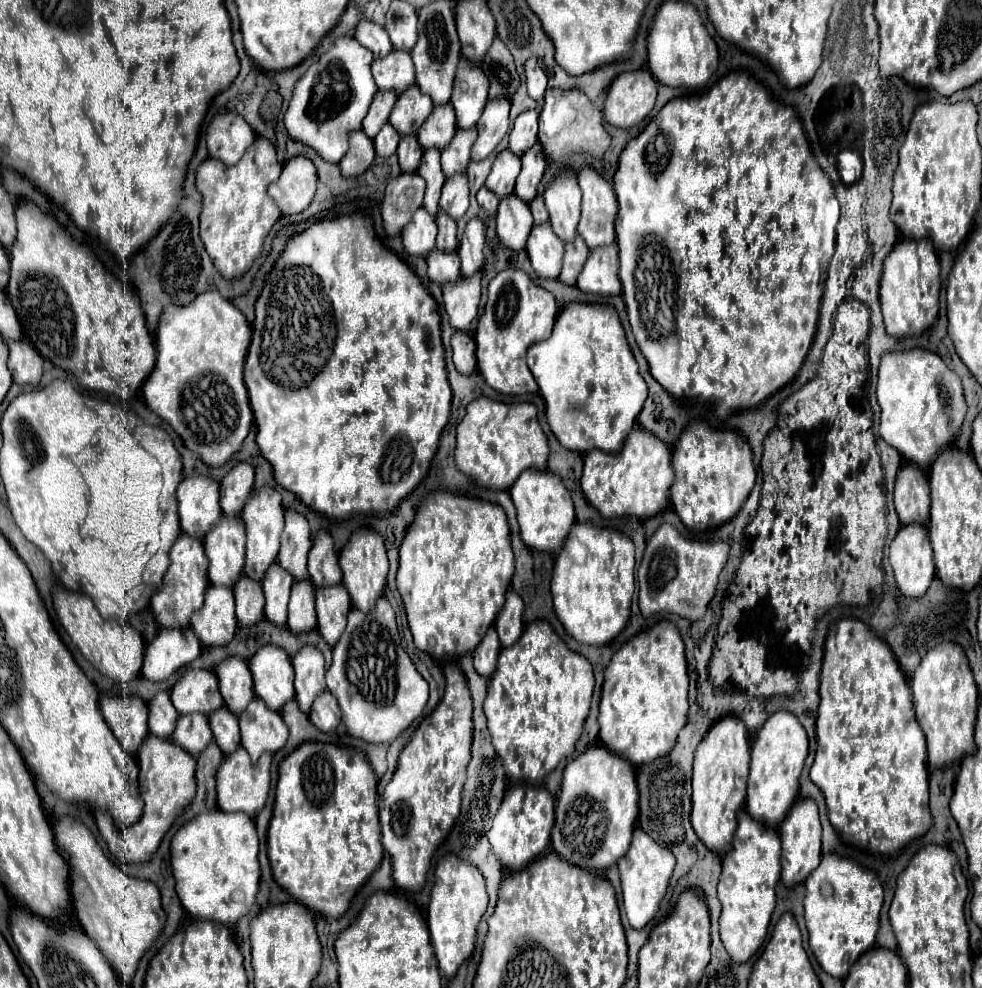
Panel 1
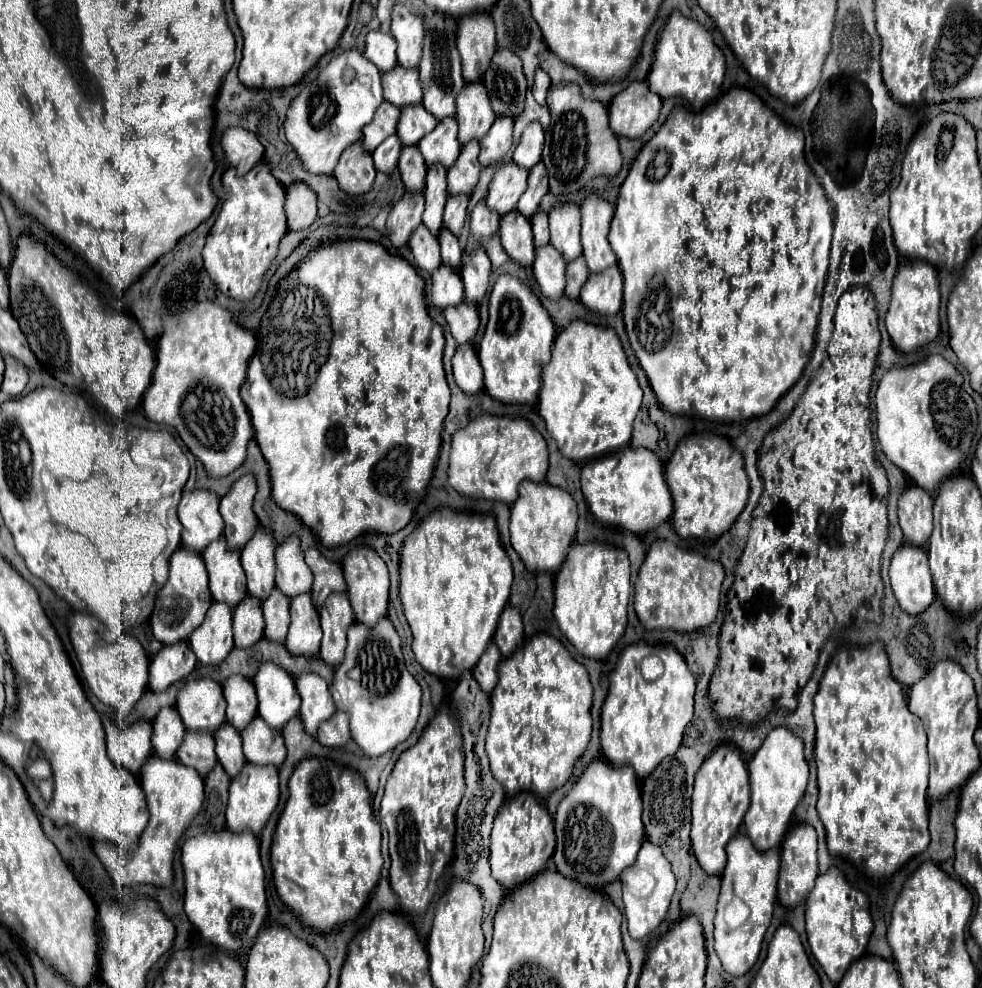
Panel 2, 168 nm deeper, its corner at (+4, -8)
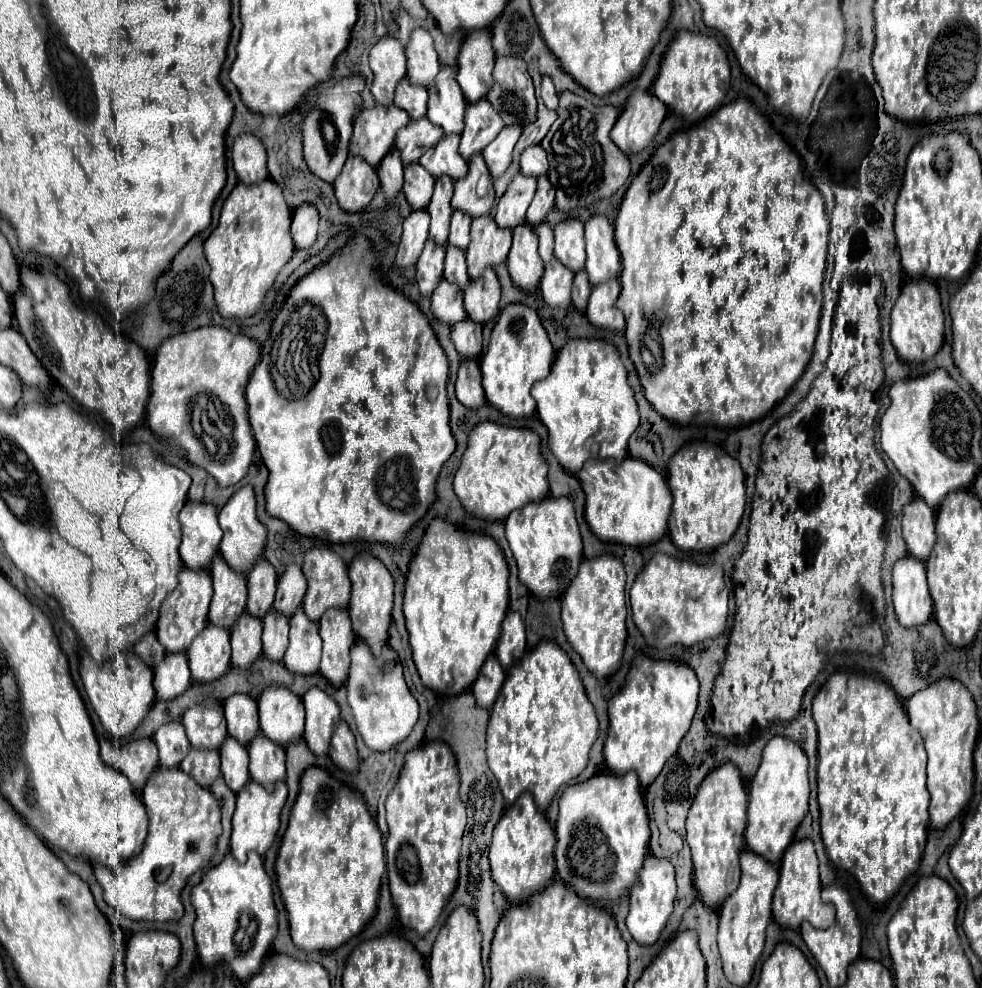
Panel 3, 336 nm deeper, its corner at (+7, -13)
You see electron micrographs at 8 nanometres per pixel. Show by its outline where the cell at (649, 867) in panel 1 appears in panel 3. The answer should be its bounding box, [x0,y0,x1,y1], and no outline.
[627,854,675,944]

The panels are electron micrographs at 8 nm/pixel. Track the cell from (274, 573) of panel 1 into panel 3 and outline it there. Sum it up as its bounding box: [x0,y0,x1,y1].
[263,608,289,660]

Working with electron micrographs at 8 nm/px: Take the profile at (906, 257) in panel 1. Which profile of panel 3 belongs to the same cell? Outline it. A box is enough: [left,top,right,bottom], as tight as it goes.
[891,280,943,362]

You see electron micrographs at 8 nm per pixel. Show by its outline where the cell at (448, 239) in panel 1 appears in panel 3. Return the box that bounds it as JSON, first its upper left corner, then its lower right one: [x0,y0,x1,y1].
[445,246,469,290]

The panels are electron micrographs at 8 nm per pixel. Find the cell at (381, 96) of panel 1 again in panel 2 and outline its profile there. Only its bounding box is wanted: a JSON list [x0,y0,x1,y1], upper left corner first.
[362,101,400,153]

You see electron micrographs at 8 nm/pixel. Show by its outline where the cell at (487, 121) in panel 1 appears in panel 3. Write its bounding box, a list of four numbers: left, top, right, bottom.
[481,126,521,178]

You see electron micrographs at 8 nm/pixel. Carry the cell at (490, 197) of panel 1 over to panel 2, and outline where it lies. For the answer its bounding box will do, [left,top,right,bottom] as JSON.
[466,205,500,253]

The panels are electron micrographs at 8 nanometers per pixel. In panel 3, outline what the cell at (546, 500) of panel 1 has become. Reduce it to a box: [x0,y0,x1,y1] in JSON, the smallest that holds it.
[505,496,581,598]

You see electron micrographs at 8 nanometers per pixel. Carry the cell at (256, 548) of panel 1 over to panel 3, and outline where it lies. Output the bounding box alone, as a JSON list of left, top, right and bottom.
[247,560,277,618]

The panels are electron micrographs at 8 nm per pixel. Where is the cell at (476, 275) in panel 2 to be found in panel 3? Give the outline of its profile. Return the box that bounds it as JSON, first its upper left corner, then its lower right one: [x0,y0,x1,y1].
[463,268,499,322]

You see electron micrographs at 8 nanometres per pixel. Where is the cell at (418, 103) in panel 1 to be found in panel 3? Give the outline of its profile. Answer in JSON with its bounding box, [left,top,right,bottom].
[395,118,443,164]

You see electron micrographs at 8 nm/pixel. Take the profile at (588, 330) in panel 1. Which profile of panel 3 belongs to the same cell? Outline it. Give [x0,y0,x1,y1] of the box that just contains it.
[533,338,639,474]

